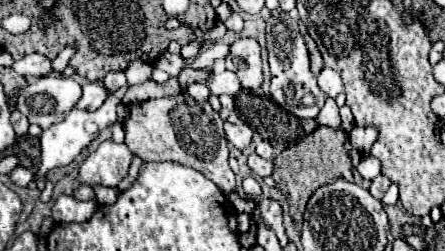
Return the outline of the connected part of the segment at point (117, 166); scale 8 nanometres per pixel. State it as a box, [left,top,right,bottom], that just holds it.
[77,139,133,187]

